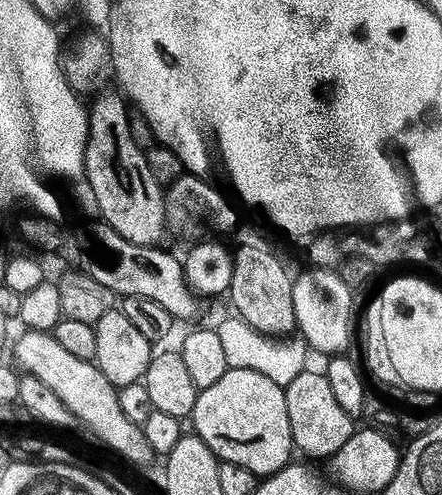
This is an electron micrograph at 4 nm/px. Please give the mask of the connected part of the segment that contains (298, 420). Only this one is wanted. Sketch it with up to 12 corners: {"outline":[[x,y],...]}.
{"outline":[[321,370],[285,384],[294,447],[329,460],[352,437]]}

